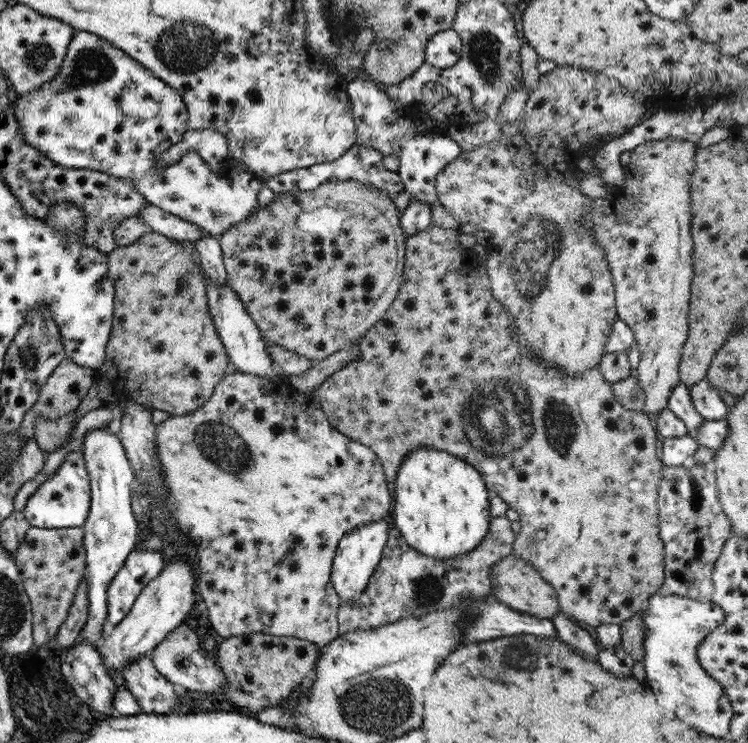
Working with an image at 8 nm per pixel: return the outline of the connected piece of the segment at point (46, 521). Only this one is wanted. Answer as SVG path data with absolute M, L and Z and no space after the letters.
M76 450L67 453L59 467L39 484L27 498L21 514L31 527L42 529L81 527L89 512L89 502L89 475L85 470L83 454Z

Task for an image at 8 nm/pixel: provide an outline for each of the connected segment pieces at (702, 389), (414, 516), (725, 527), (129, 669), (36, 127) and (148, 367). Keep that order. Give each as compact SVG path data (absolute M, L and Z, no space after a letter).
M705 378L695 382L689 388L689 396L693 409L701 415L704 420L723 420L728 412L718 392L709 386Z
M419 446L415 450L409 450L409 454L405 454L392 484L394 485L395 502L393 502L390 516L393 518L393 526L399 530L404 544L409 545L409 548L413 548L429 558L451 560L451 558L471 552L482 542L482 539L485 539L491 516L489 494L480 473L470 464L443 450Z
M661 461L661 473L657 481L656 506L659 516L659 538L664 545L664 583L674 595L697 600L710 600L713 582L711 569L719 557L723 544L730 536L729 521L716 491L714 472L705 470L703 463L691 462L677 466L665 466Z
M142 653L121 670L124 686L137 699L141 712L167 714L177 706L177 689L155 670L150 653Z
M76 31L67 45L65 59L55 76L37 90L13 98L11 108L17 120L17 131L21 133L23 141L53 160L56 165L68 169L101 171L127 181L149 204L197 225L213 237L259 209L257 191L261 178L249 170L237 170L235 161L227 160L222 164L221 173L217 173L205 164L199 154L189 150L163 170L157 166L155 157L177 143L187 130L185 102L176 90L97 35Z
M151 231L139 236L135 242L131 242L127 246L116 246L111 252L107 253L108 280L112 283L114 289L113 318L111 319L111 331L105 345L105 357L103 357L101 365L95 369L95 377L97 379L105 378L105 382L109 383L111 398L113 398L111 403L127 404L132 402L147 410L162 410L170 416L187 414L200 408L211 397L213 387L230 371L227 350L219 341L212 324L212 318L208 313L204 276L202 276L202 268L198 264L194 250L194 243L186 248L180 241L169 239L165 235Z

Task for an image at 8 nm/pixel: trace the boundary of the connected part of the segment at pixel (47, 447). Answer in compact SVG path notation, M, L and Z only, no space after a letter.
M74 412L65 413L65 416L57 419L37 417L33 436L37 446L46 454L61 448L69 440L75 420L77 421Z

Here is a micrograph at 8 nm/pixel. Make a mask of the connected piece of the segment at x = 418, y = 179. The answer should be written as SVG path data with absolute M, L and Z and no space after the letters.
M356 79L348 81L346 93L351 103L353 123L355 123L354 144L377 149L383 156L389 154L397 156L400 163L395 173L403 183L403 190L409 194L409 201L419 199L429 205L431 224L439 227L460 228L459 222L441 206L434 189L436 174L462 152L457 142L446 132L444 134L429 133L425 136L416 135L415 126L405 121L419 114L422 108L419 103L412 103L397 110L393 100L383 90L371 82Z

